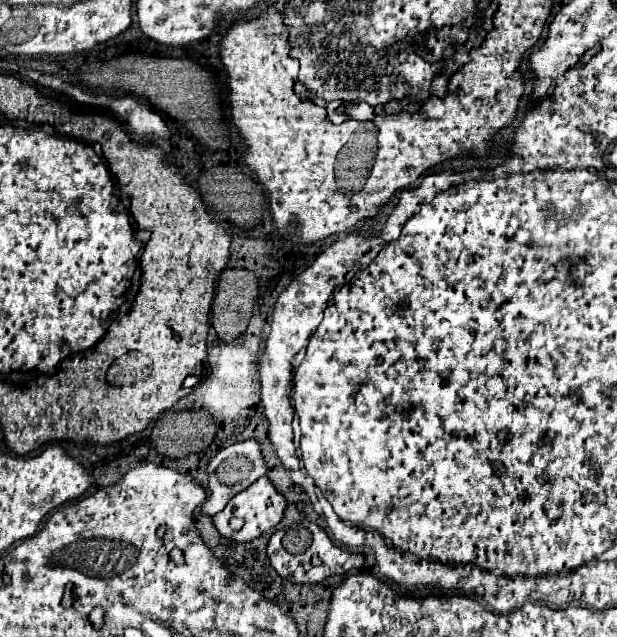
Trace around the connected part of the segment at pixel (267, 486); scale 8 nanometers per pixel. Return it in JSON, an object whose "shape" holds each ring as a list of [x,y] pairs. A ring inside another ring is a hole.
{"shape":[[[260,478],[256,480],[252,486],[248,486],[246,490],[242,490],[240,494],[236,494],[222,512],[218,512],[216,516],[212,516],[212,522],[216,526],[216,530],[222,534],[222,538],[226,540],[236,540],[236,542],[252,542],[254,538],[258,538],[262,532],[274,528],[284,514],[286,508],[286,500],[282,498],[282,494],[276,492],[276,488],[272,486],[272,482],[268,478]],[[230,520],[236,520],[240,526],[232,528]]]}

